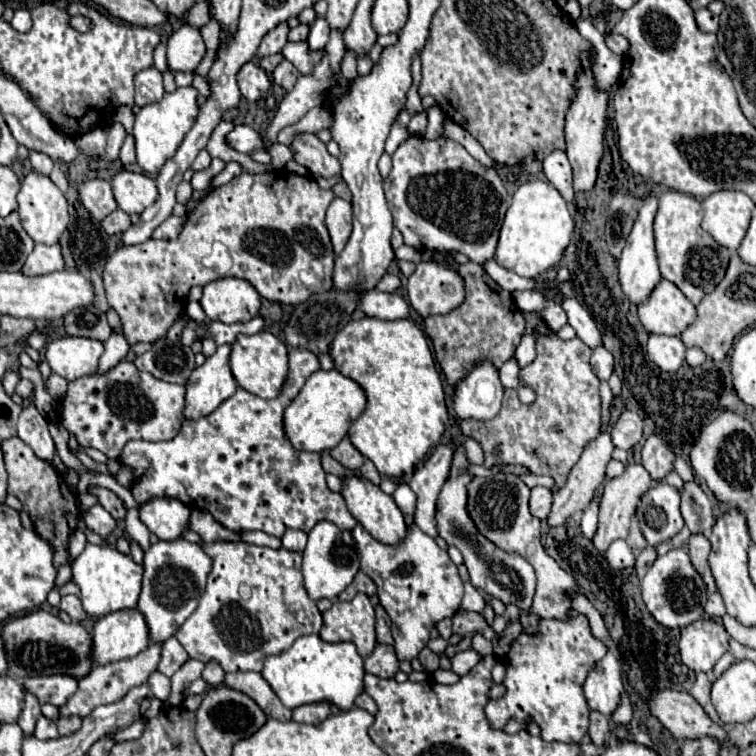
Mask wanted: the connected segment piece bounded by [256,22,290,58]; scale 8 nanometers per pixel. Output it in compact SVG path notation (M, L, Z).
M282 22L274 30L270 30L262 38L258 52L256 52L256 58L266 58L266 56L272 56L272 54L278 54L284 48L284 44L288 42L288 32L290 32L290 28L288 28L286 22Z

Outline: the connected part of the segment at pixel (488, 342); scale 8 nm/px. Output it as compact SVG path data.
M468 262L456 270L466 282L464 304L446 316L428 316L424 320L424 328L434 344L436 360L450 384L456 384L480 358L490 358L494 366L500 368L508 358L514 356L526 324L522 312L514 304L512 294L500 288L480 264Z

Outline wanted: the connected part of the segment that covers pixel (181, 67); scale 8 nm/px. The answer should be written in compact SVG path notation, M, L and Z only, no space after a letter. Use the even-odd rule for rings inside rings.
M182 24L168 38L168 66L172 72L192 72L206 54L198 28Z

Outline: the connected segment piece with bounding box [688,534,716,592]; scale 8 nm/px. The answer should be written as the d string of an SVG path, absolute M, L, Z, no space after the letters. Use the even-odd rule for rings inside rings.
M692 534L690 542L688 542L688 554L692 558L696 572L704 578L708 592L716 592L716 582L714 582L714 576L712 576L710 566L708 566L708 554L710 554L708 538L704 534Z

